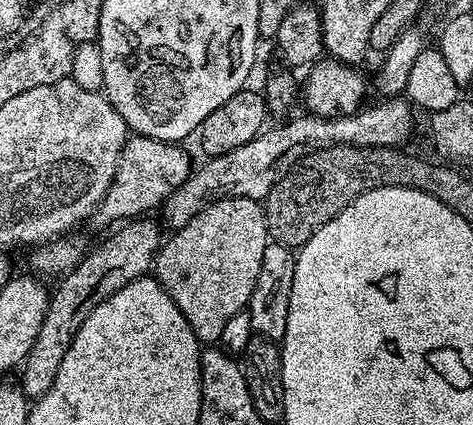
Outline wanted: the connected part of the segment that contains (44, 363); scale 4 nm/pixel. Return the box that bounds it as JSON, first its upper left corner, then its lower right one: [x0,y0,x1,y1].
[20,217,164,400]

